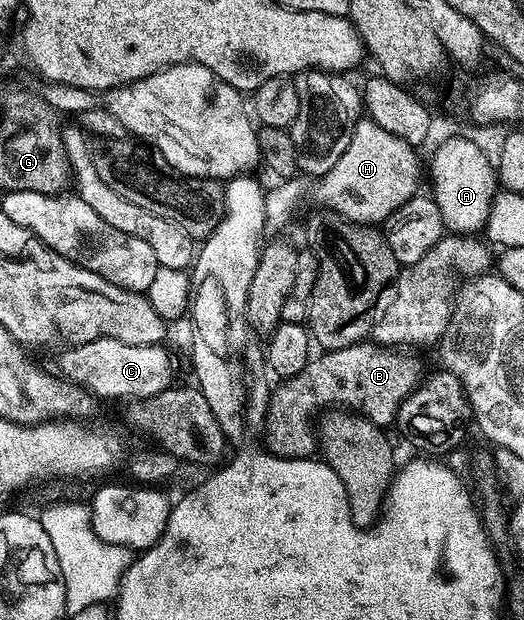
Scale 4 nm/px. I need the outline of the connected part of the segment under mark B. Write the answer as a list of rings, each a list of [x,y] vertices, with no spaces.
[[[371,340],[355,342],[341,350],[330,350],[321,353],[321,358],[313,357],[298,372],[298,376],[281,381],[280,387],[275,387],[271,395],[266,419],[266,446],[277,458],[311,458],[318,450],[318,422],[316,413],[319,410],[327,411],[329,408],[343,408],[348,412],[355,412],[362,419],[373,422],[381,428],[395,423],[400,417],[402,404],[422,381],[420,366],[412,352],[405,352],[400,348],[381,346]]]

